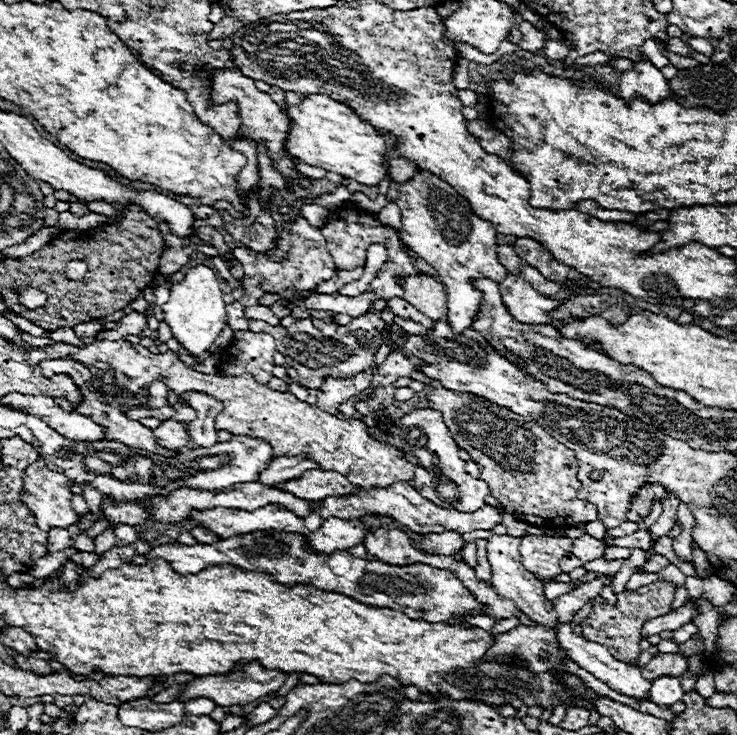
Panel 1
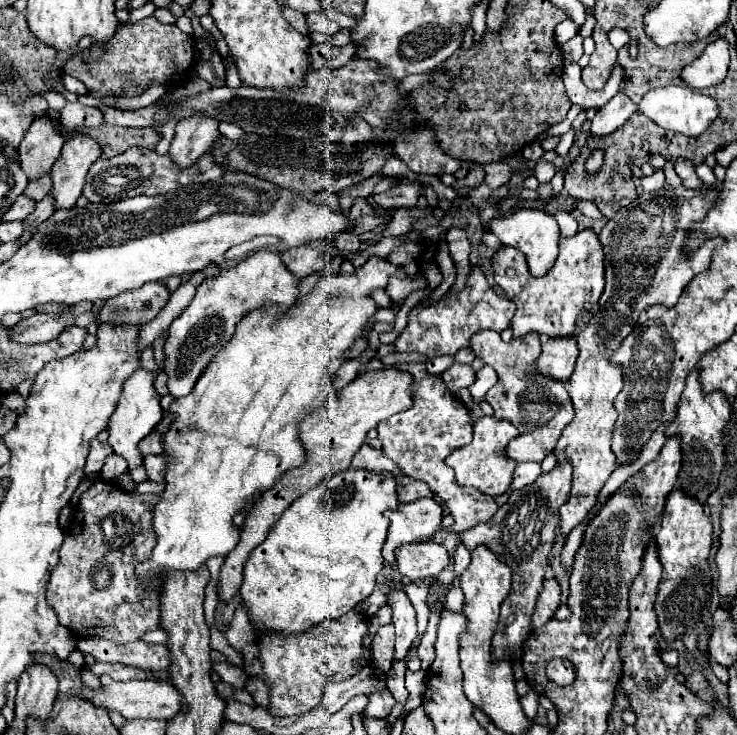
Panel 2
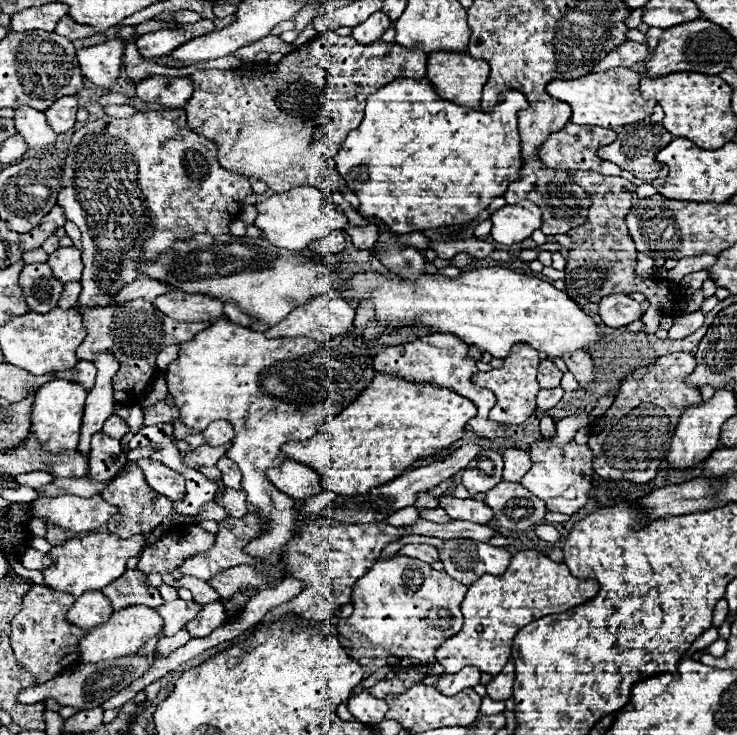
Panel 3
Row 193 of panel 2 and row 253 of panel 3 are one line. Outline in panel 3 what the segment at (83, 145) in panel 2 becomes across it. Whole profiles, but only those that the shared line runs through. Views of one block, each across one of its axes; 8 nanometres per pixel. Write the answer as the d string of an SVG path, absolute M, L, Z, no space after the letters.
M74 246L70 248L58 248L56 252L50 254L48 258L48 266L54 272L54 278L58 278L60 282L68 284L68 282L78 282L82 276L82 252Z

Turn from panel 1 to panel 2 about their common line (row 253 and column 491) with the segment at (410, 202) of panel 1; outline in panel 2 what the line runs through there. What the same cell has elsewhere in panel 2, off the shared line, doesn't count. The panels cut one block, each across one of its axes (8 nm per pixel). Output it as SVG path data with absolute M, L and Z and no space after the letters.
M482 416L474 424L474 440L460 450L454 450L448 458L446 464L456 472L456 482L460 486L472 486L488 496L498 496L508 492L516 468L516 460L512 460L506 454L506 446L512 438L516 438L520 432L518 428L508 422L508 420L498 420L494 416Z

